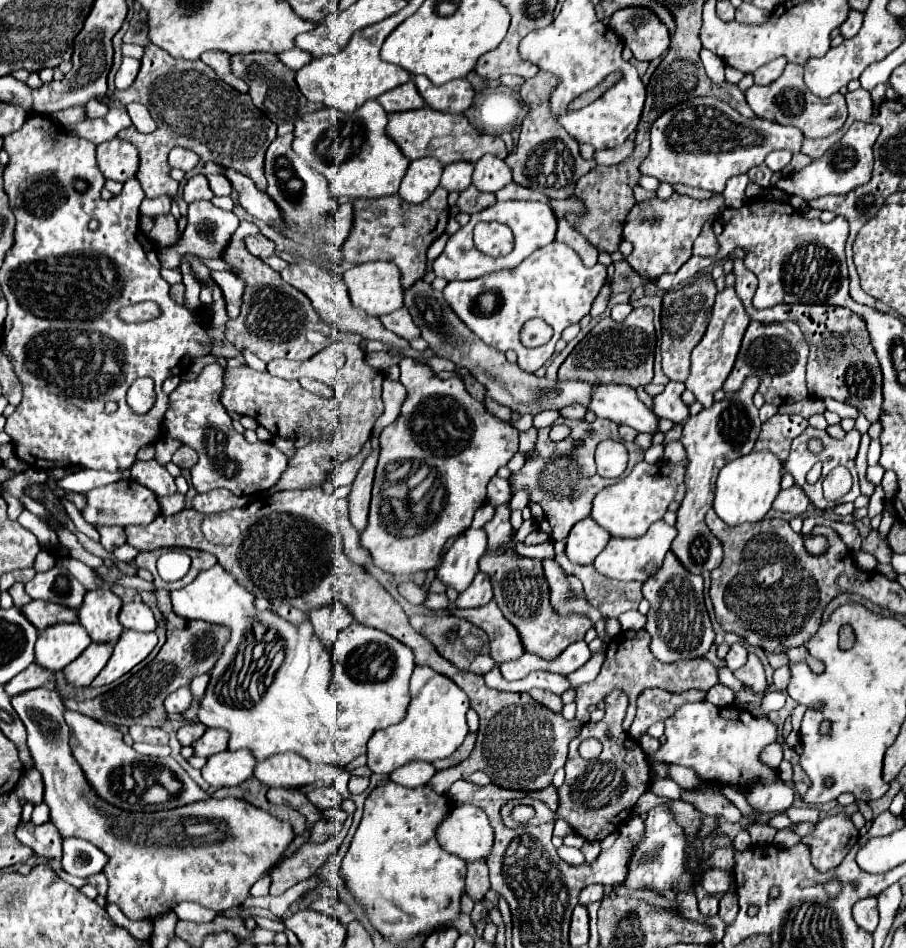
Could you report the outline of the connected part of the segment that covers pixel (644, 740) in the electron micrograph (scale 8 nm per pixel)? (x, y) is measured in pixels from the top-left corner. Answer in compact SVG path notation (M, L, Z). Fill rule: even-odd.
M644 733L642 737L638 737L638 739L636 739L636 743L642 747L642 751L644 751L646 755L652 755L652 753L660 747L660 741L658 741L658 739L654 739L654 737L650 737L648 733Z

